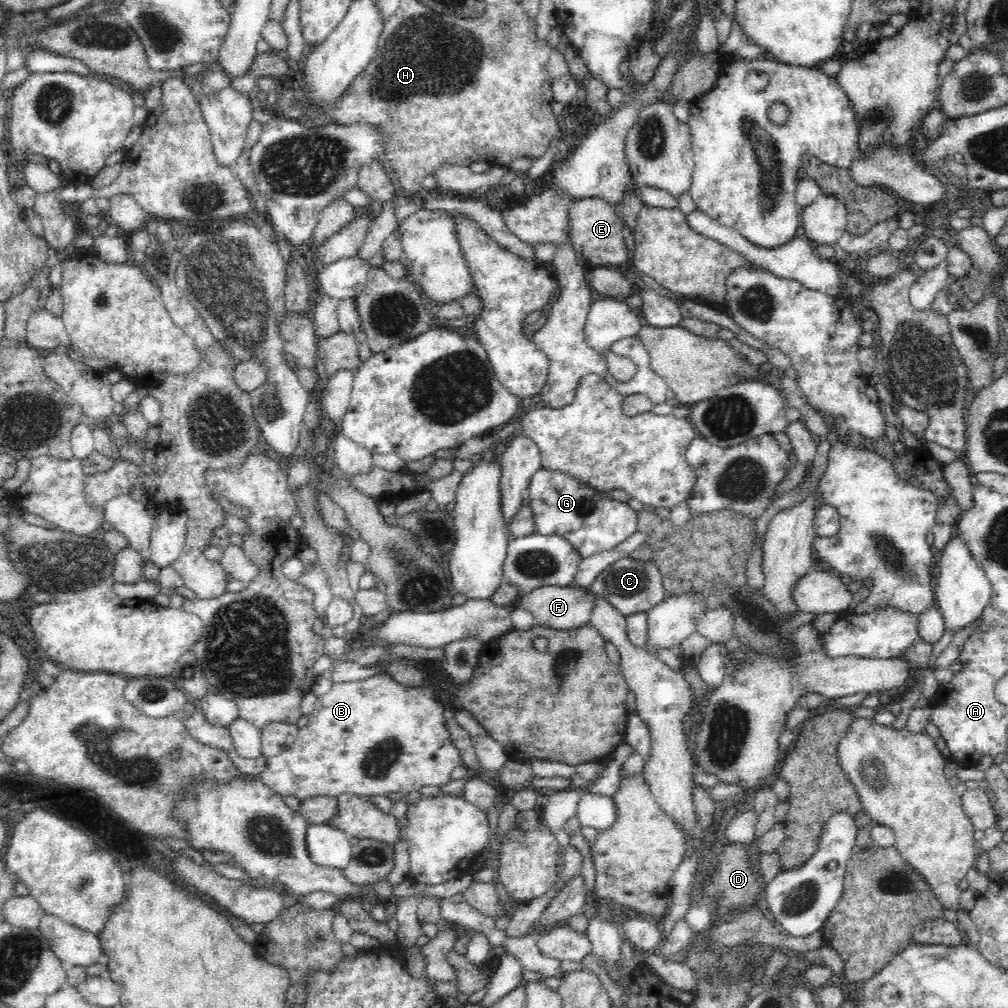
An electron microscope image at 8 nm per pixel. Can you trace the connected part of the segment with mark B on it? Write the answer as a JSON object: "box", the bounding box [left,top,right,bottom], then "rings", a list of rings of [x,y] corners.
{"box":[261,676,461,802],"rings":[[[371,676],[370,678],[364,678],[364,680],[354,680],[354,682],[333,683],[327,693],[317,698],[314,709],[308,716],[307,725],[299,728],[292,746],[267,759],[261,778],[263,778],[264,784],[272,788],[272,791],[280,795],[282,799],[287,796],[295,796],[301,802],[320,795],[337,798],[340,794],[350,793],[369,800],[370,797],[388,797],[389,794],[397,792],[404,795],[410,794],[419,791],[424,786],[441,788],[452,781],[452,772],[456,769],[456,766],[461,764],[460,751],[454,746],[453,742],[450,742],[450,733],[446,730],[445,716],[442,716],[445,708],[446,706],[442,704],[442,700],[430,688],[404,688],[402,684],[396,684],[390,676]]]}

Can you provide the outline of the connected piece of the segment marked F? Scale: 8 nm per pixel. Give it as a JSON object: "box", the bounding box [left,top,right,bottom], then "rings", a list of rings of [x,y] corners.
{"box":[520,586,594,630],"rings":[[[542,586],[525,594],[520,604],[533,614],[536,625],[572,630],[590,623],[594,594],[587,588]]]}

